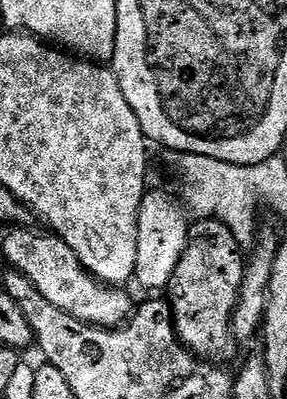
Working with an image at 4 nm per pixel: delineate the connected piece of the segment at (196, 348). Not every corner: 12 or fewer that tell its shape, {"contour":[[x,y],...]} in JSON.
{"contour":[[219,219],[190,224],[165,288],[183,346],[231,343],[244,252]]}

